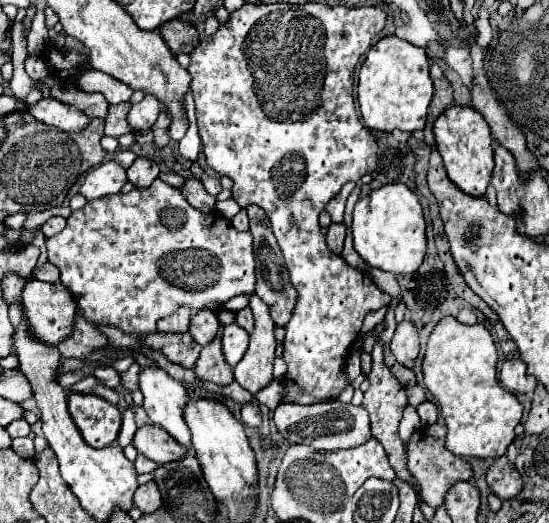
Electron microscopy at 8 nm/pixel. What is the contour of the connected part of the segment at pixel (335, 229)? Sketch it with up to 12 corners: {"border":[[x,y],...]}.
{"border":[[331,223],[327,247],[341,253],[345,241],[345,223]]}

